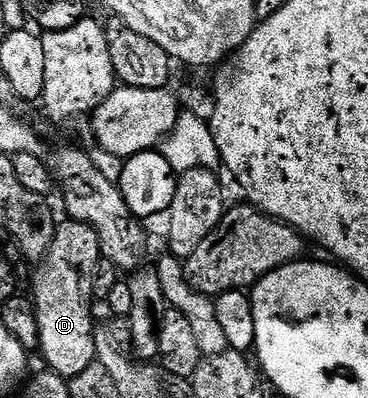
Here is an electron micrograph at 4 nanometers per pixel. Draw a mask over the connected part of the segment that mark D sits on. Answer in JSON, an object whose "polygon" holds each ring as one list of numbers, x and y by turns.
{"polygon":[[72,220,62,221,57,227,53,243,45,253,44,258,36,263,33,274,33,307,37,310,39,320,39,338,41,345,39,354,45,357,45,362,50,371,58,374,60,378,70,379,79,376,93,362,97,361,97,349,95,348,95,325,93,326,93,314,89,309,95,304,93,294,93,279,97,273,97,266,102,260,101,245,95,228,91,228,82,222]]}

